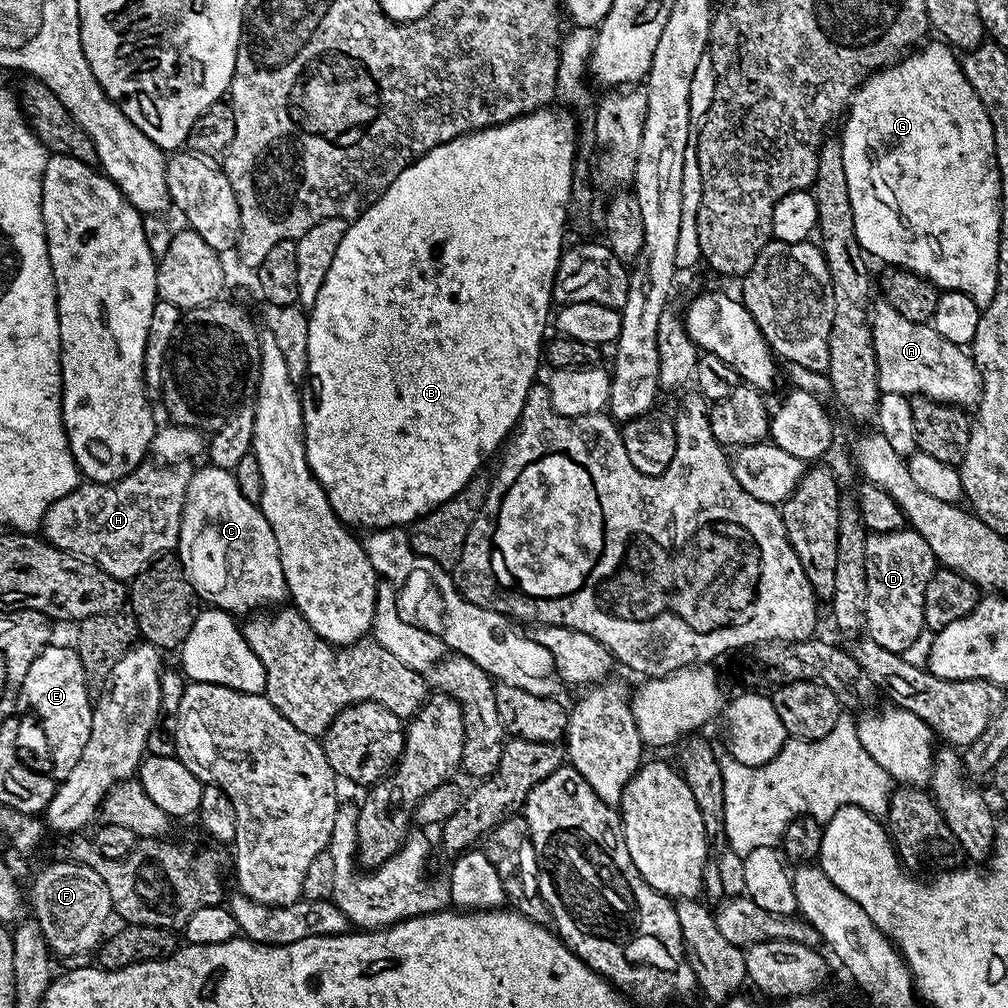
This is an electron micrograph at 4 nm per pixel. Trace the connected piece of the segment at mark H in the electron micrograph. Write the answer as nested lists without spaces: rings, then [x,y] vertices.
[[[178,460],[174,464],[157,463],[156,468],[135,468],[115,484],[81,483],[70,494],[56,499],[47,508],[40,527],[43,539],[63,552],[74,553],[91,561],[116,580],[131,581],[157,556],[169,553],[179,545],[186,490],[194,471],[193,465],[190,465],[188,460]]]

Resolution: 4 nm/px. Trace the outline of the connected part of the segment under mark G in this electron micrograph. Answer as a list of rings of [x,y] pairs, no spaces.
[[[947,43],[928,44],[909,51],[895,64],[871,73],[856,89],[846,109],[842,131],[842,162],[845,163],[846,183],[850,204],[854,212],[854,230],[863,251],[869,257],[877,256],[888,266],[909,268],[919,276],[925,276],[931,284],[944,292],[962,292],[968,295],[982,310],[994,298],[998,282],[998,250],[1000,249],[1000,171],[994,150],[994,130],[990,126],[988,108],[982,106],[974,86],[966,78],[957,53]]]

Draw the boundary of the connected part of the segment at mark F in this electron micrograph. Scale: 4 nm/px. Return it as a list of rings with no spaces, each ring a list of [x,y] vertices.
[[[59,863],[37,874],[32,884],[31,915],[53,953],[76,956],[79,952],[90,951],[92,947],[93,951],[101,943],[108,916],[113,915],[112,899],[110,890],[106,890],[106,882],[102,882],[94,870],[84,864]]]

